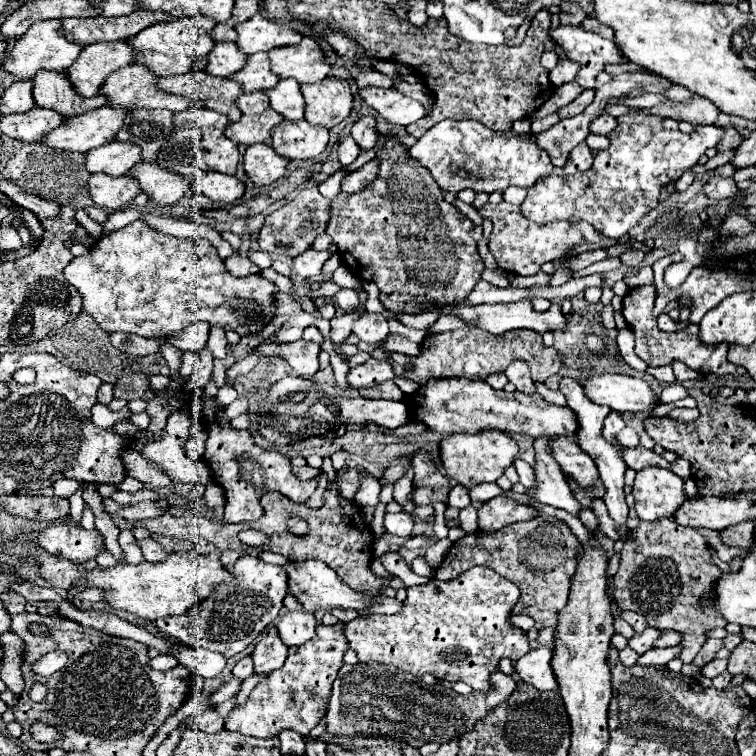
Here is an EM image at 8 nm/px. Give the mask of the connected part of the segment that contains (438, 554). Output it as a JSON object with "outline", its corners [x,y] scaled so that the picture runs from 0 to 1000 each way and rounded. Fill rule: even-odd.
{"outline":[[[590,712],[590,714],[579,714],[579,717],[574,717],[574,720],[563,728],[561,738],[563,738],[563,743],[569,746],[571,754],[577,754],[577,751],[582,749],[582,743],[587,741],[587,735],[590,735],[590,730],[593,730],[595,722],[598,722],[598,717]]]}

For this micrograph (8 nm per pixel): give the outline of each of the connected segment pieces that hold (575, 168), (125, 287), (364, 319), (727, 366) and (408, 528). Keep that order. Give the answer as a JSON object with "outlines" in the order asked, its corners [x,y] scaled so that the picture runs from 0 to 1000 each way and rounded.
{"outlines":[[[[770,188],[770,190],[765,190],[765,193],[762,193],[762,196],[754,201],[746,228],[749,228],[749,230],[775,228],[778,222],[783,222],[783,212],[786,212],[783,198],[775,193],[775,188]]],[[[180,291],[167,302],[132,315],[114,336],[101,339],[85,354],[85,365],[108,389],[108,410],[116,413],[132,434],[146,442],[169,439],[190,447],[220,447],[262,423],[272,423],[280,431],[296,431],[299,437],[312,437],[317,444],[344,439],[360,418],[357,399],[368,386],[368,381],[344,362],[328,368],[307,365],[275,317],[233,315],[198,302],[190,291]]],[[[484,413],[471,421],[466,439],[474,442],[474,447],[481,452],[503,452],[513,444],[513,426],[505,415]]],[[[854,377],[833,384],[825,392],[825,410],[823,418],[828,421],[833,437],[841,444],[841,471],[847,471],[857,484],[878,484],[886,481],[892,476],[902,476],[905,481],[910,481],[915,489],[926,492],[926,495],[947,495],[947,497],[979,497],[984,495],[984,487],[968,481],[963,476],[963,455],[947,455],[947,458],[937,458],[931,452],[923,450],[925,430],[911,429],[907,437],[897,437],[897,439],[876,439],[868,434],[868,421],[862,418],[862,407],[865,407],[869,385],[866,378]]],[[[526,677],[526,680],[511,680],[508,683],[508,698],[516,706],[526,709],[542,709],[548,698],[548,685],[540,677]]]]}

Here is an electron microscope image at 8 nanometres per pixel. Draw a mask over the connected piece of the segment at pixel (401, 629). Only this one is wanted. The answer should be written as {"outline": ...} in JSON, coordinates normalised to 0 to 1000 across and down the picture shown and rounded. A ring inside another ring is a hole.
{"outline":[[[627,749],[593,770],[571,767],[538,779],[529,812],[489,812],[460,823],[455,836],[476,876],[519,878],[550,897],[571,892],[590,902],[616,902],[632,915],[648,915],[648,894],[664,870],[688,873],[698,860],[698,841],[675,823],[688,780],[646,749]]]}

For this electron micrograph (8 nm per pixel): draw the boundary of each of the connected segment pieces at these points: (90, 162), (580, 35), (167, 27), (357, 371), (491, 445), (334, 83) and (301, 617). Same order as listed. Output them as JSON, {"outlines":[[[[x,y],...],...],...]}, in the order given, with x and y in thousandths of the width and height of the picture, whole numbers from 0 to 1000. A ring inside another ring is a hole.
{"outlines":[[[[159,185],[135,190],[132,196],[116,201],[114,206],[114,222],[122,230],[138,228],[146,233],[161,233],[183,214],[188,214],[185,193],[175,188],[159,188]]],[[[738,34],[730,50],[746,63],[749,77],[767,85],[762,108],[770,116],[786,116],[786,103],[802,85],[831,82],[820,63],[786,42],[772,42],[767,34]]],[[[251,21],[251,24],[235,24],[228,29],[212,29],[204,34],[190,37],[185,45],[172,50],[169,56],[183,69],[183,82],[193,85],[206,101],[230,101],[230,98],[246,98],[257,90],[265,90],[265,82],[275,74],[275,69],[283,61],[283,53],[278,48],[280,37],[286,34],[283,26],[275,26],[270,21]]],[[[489,474],[487,479],[466,487],[460,492],[460,505],[466,513],[476,516],[476,513],[492,513],[508,503],[521,503],[524,495],[516,484],[513,476],[495,476]]],[[[640,569],[635,574],[598,574],[590,577],[582,585],[582,606],[585,614],[590,619],[590,627],[595,632],[601,632],[606,640],[622,646],[638,638],[656,638],[664,624],[680,611],[683,601],[685,601],[685,587],[680,579],[675,579],[667,571],[656,571],[656,569]]],[[[434,101],[418,111],[397,111],[405,132],[405,159],[439,169],[450,164],[466,146],[468,127],[463,111],[452,103]]],[[[376,810],[365,831],[378,854],[397,854],[413,847],[418,817],[407,810]]]]}

